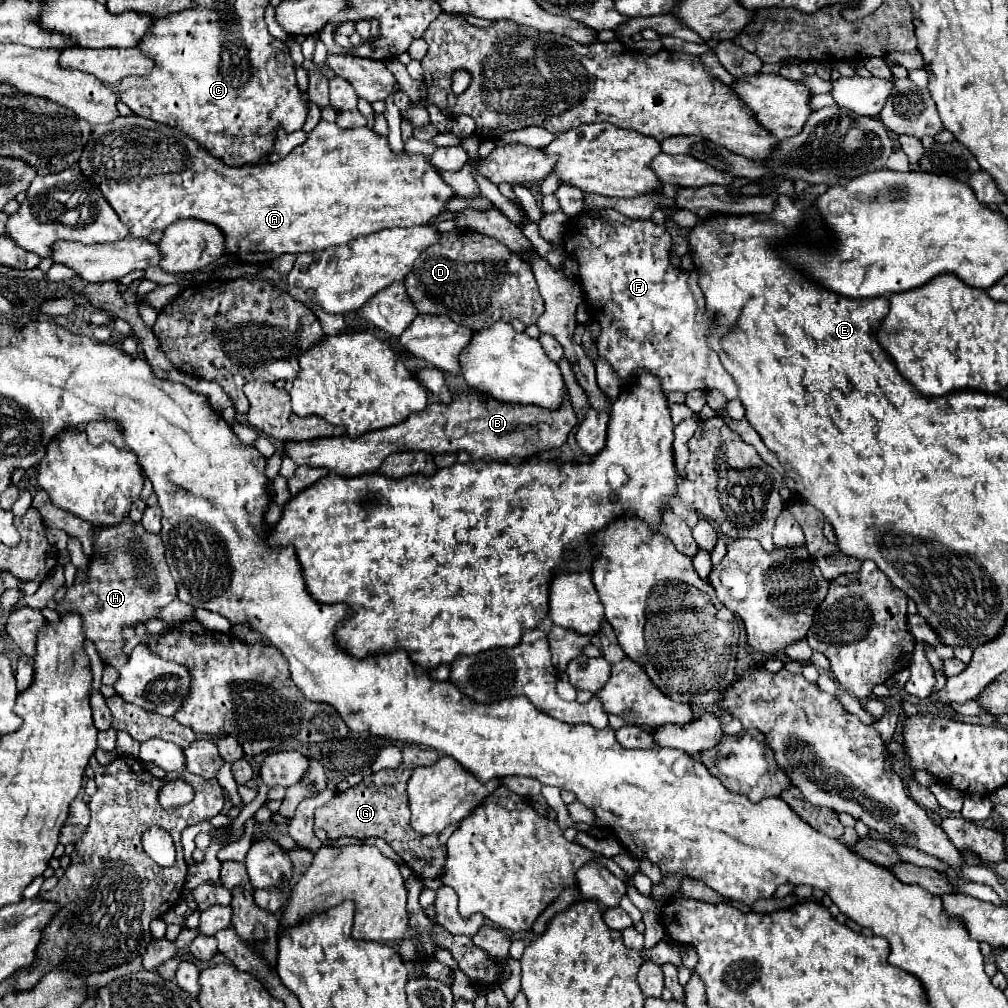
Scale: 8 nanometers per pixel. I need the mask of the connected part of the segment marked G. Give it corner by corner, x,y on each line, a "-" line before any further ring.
418,745
402,747
402,755
404,757
398,769
384,769
384,771
372,773
364,777
360,785
348,787
344,793
336,793
330,803
322,805
316,811
316,827
324,829
330,839
344,837
344,835
358,837
358,839
380,837
408,863
408,867
420,879
442,877
444,861
446,861
446,847
438,843
438,835
422,837
408,827
410,809
408,809
408,797
406,797
406,781
412,775
412,771
424,763
434,765
440,755
436,751
430,751

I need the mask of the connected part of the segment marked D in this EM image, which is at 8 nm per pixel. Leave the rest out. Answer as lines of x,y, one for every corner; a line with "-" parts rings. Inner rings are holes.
458,229
454,237
440,233
440,241
426,247
414,261
404,285
418,313
446,315
472,331
480,331
498,319
510,321
512,317
524,325
534,325
544,307
530,263
514,255
498,239
468,229

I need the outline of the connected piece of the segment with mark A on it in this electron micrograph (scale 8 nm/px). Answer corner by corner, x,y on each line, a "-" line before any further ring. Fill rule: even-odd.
138,115
132,117
118,117
114,123
110,123
110,127
96,127
92,131
92,139
90,143
84,147
84,153
80,157
80,167
82,173
96,183
102,193
106,195
106,199
110,201
110,205
114,207
114,211
118,213
120,221
128,227
132,237
148,237
152,231
164,231
170,223
182,219
182,217
194,217
194,219
202,219
206,223
214,223
216,227
220,227
220,231
226,237
226,253
238,255
240,253
240,261
242,263
268,263
284,253
302,253
302,251
322,251
326,247
338,247
338,245
346,245
348,241
356,239
358,235
370,235
374,231
386,229
386,227
412,227
412,225
426,225
432,223
440,213
446,211
446,203
450,199
456,197
454,189
442,179
442,173
430,163
430,157
424,153
394,153
388,145
388,137
378,135
374,129
370,127
358,127
358,129
340,129
336,123
328,123
328,121
320,121
308,135
308,139
296,147
294,151
290,151
284,159
276,161
276,163
256,163
256,165
246,165
246,167
230,167
224,165
222,161
214,159
212,155
206,155
206,149
200,147
198,143
192,143
192,139
186,139
186,135
182,135
182,131
178,131
176,127
166,127
162,123
154,123
150,119
142,119

